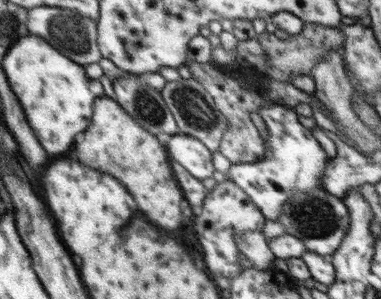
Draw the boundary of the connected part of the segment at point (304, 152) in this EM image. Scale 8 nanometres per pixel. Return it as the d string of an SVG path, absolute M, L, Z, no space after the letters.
M267 102L258 112L269 130L265 157L260 161L231 165L228 178L235 182L262 211L266 220L276 220L282 214L282 205L294 191L324 189L321 176L325 173L330 158L311 133L295 121L291 107Z

